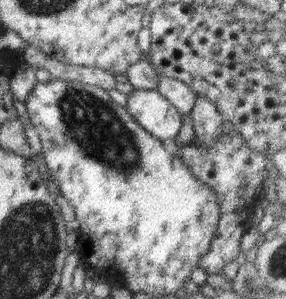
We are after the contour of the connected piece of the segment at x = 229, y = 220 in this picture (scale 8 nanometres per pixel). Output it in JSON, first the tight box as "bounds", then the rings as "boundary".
{"bounds":[175,131,267,275],"boundary":[[[237,131],[221,134],[220,140],[213,146],[203,146],[195,138],[191,144],[177,148],[175,154],[188,166],[195,178],[204,182],[217,195],[220,206],[219,222],[211,239],[210,249],[199,259],[198,266],[208,275],[221,274],[227,263],[242,258],[240,240],[247,228],[241,226],[247,222],[249,216],[247,207],[256,206],[255,194],[261,190],[264,178],[267,177],[267,155],[251,150]]]}

